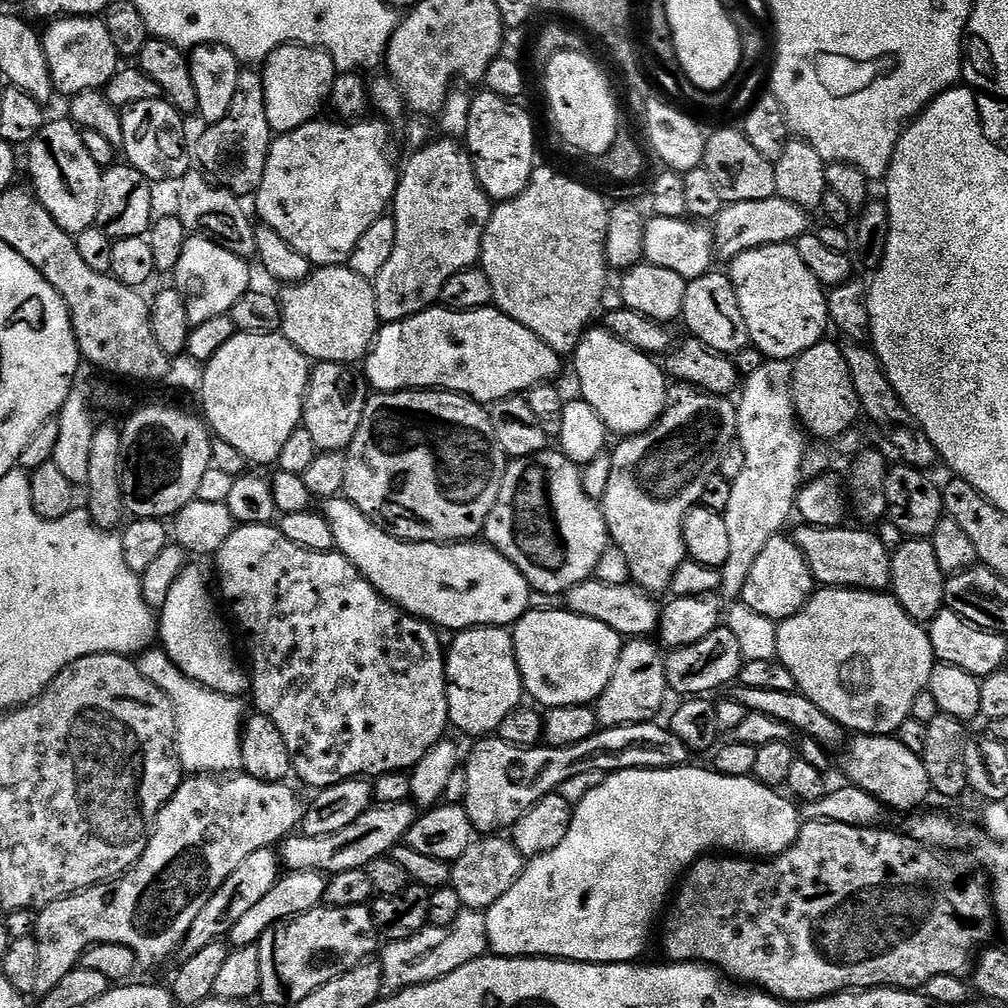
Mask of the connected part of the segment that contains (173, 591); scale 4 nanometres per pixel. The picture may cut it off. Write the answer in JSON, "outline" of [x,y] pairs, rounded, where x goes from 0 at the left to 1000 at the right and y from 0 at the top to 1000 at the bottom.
{"outline":[[[193,562],[181,564],[173,581],[169,581],[165,597],[157,604],[157,635],[182,671],[187,671],[209,687],[238,692],[247,686],[247,668],[238,664],[234,647],[230,644],[230,631],[221,613],[214,608],[206,579]]]}

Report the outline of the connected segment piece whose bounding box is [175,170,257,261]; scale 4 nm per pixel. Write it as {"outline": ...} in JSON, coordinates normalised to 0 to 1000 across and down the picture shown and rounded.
{"outline":[[[188,169],[177,180],[179,191],[175,194],[175,206],[181,224],[187,232],[205,234],[214,239],[228,252],[236,252],[240,257],[249,259],[254,252],[255,223],[246,219],[239,199],[225,187],[219,187],[203,175],[201,170]]]}

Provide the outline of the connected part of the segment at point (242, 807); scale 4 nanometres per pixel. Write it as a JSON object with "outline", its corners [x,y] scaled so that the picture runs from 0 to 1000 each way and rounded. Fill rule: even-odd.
{"outline":[[[198,768],[184,773],[169,792],[169,796],[159,805],[155,816],[151,818],[147,838],[128,865],[117,873],[76,885],[50,899],[39,902],[36,909],[34,932],[38,938],[38,978],[37,989],[50,986],[65,966],[78,957],[84,944],[94,937],[120,937],[133,942],[136,953],[147,960],[163,956],[182,938],[188,919],[204,899],[208,891],[240,859],[243,851],[248,851],[252,843],[270,841],[295,824],[300,813],[300,797],[286,783],[285,777],[265,778],[256,772],[241,768],[230,768],[225,772],[209,772]]]}

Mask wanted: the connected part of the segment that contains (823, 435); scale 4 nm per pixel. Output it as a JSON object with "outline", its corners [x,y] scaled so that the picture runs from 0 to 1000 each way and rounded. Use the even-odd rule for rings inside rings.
{"outline":[[[814,339],[804,343],[804,347],[800,347],[790,354],[786,366],[786,402],[790,405],[790,411],[797,428],[803,434],[811,433],[813,436],[811,438],[813,438],[824,438],[837,429],[846,428],[848,421],[845,420],[851,415],[854,416],[855,413],[851,391],[847,391],[847,379],[843,375],[843,367],[834,342],[821,340]]]}

